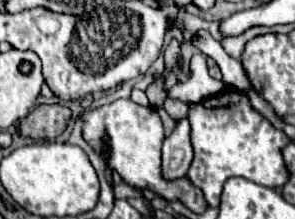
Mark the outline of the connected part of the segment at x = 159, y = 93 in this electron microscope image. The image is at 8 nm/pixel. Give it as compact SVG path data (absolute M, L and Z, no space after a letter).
M154 80L146 90L146 95L150 100L151 107L158 109L163 106L167 98L167 90L164 90L162 82Z

